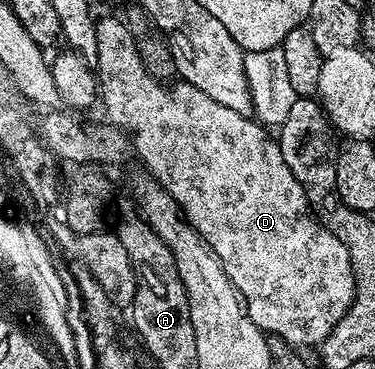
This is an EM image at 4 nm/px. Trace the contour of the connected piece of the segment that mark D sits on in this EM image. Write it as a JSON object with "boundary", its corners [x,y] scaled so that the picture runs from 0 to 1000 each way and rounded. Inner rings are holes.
{"boundary":[[[269,46],[256,57],[256,138],[261,141],[261,171],[256,179],[256,206],[261,211],[261,238],[267,244],[267,285],[283,293],[280,325],[309,347],[323,350],[344,374],[344,390],[355,412],[368,412],[368,425],[381,436],[387,466],[397,469],[437,504],[448,528],[469,539],[469,550],[485,566],[485,580],[496,585],[496,599],[528,629],[555,659],[555,669],[587,702],[608,756],[635,780],[635,802],[645,810],[645,824],[656,832],[656,851],[677,867],[688,889],[701,902],[723,913],[757,919],[771,935],[808,940],[805,935],[856,938],[859,924],[917,864],[928,832],[944,818],[944,748],[939,745],[939,713],[928,702],[928,669],[859,615],[845,588],[821,572],[811,507],[789,496],[789,474],[768,463],[768,442],[757,442],[757,420],[747,409],[739,379],[720,371],[707,347],[685,325],[640,312],[619,301],[619,290],[597,290],[589,279],[576,279],[576,268],[555,268],[544,247],[493,225],[475,225],[464,241],[464,263],[389,190],[389,176],[379,168],[379,144],[368,136],[368,122],[357,114],[357,89],[315,46]]]}

